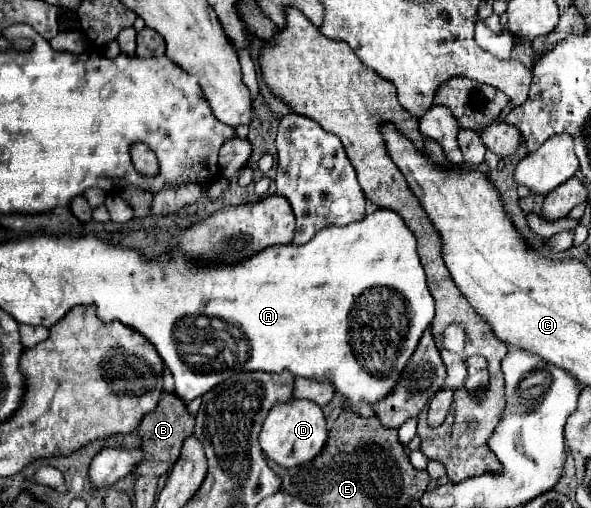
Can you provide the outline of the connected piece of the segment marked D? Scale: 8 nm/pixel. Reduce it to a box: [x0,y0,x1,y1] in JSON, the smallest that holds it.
[258,400,328,468]

